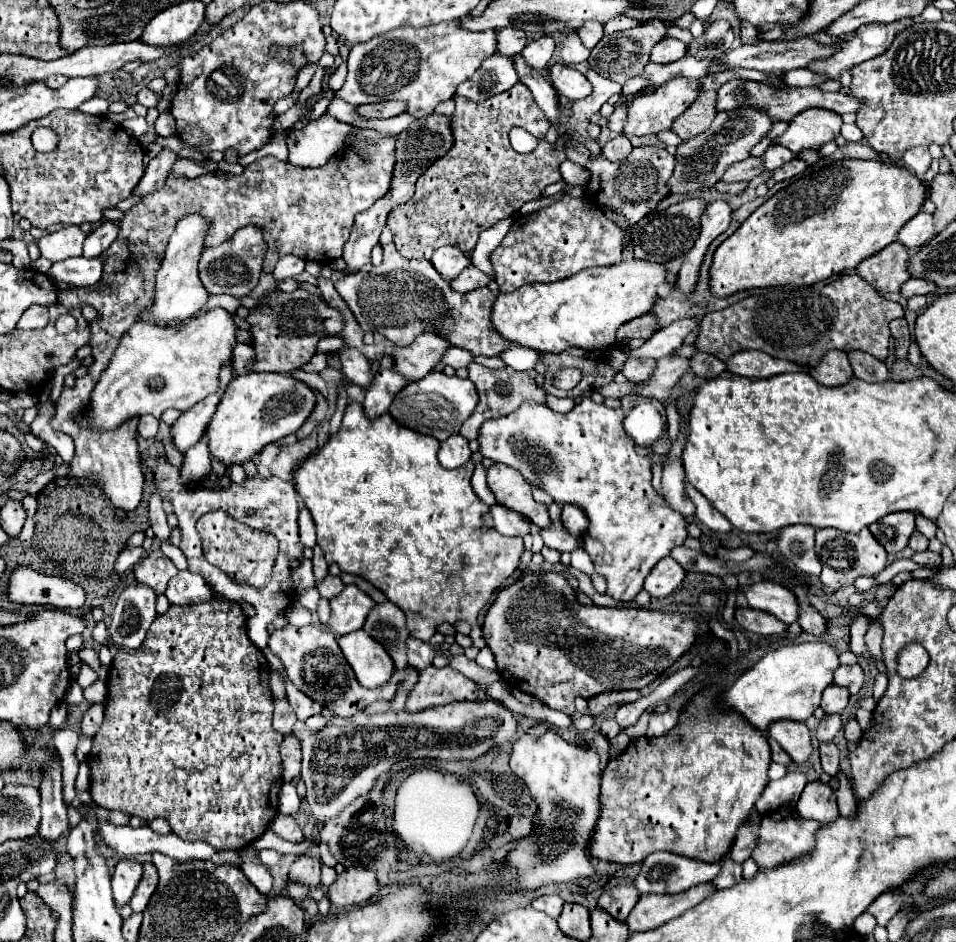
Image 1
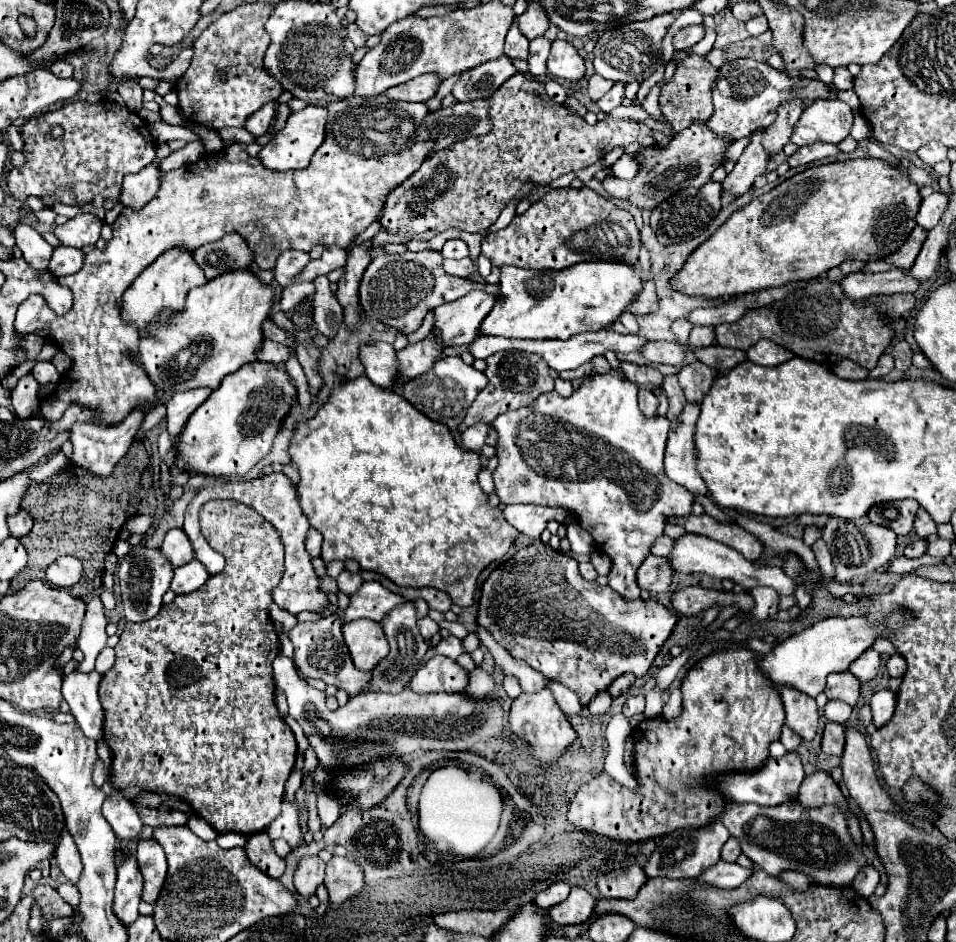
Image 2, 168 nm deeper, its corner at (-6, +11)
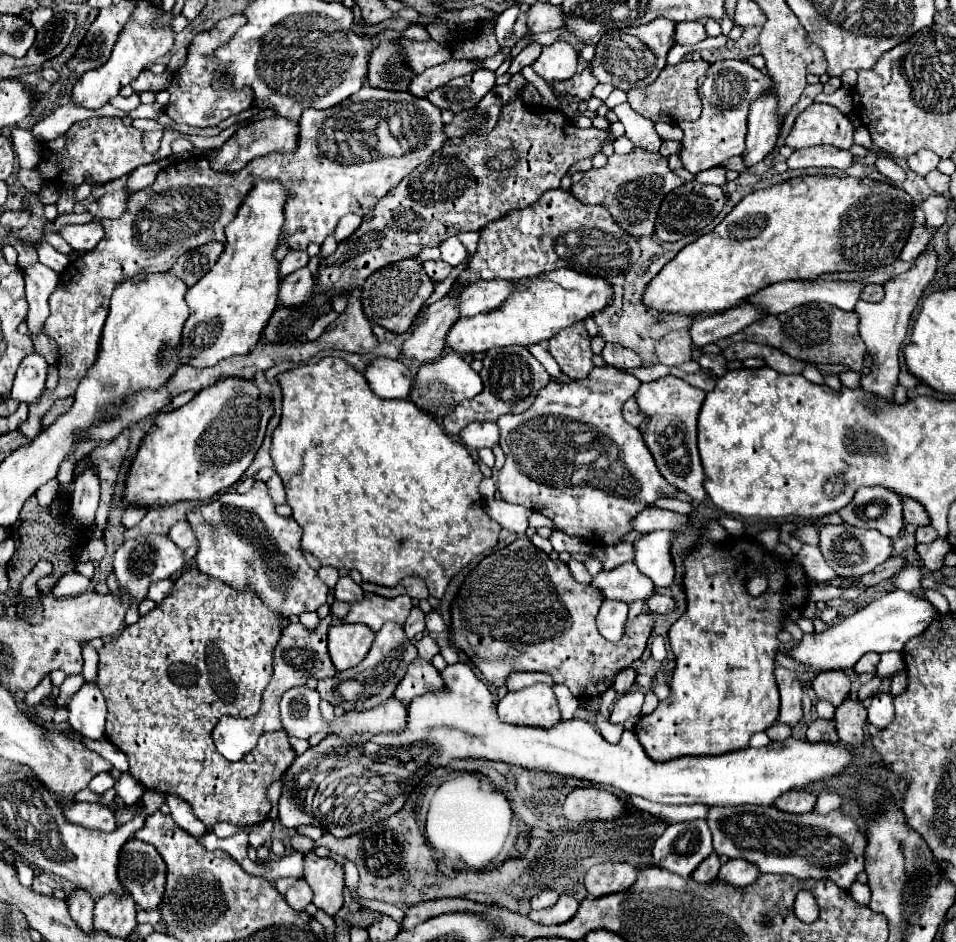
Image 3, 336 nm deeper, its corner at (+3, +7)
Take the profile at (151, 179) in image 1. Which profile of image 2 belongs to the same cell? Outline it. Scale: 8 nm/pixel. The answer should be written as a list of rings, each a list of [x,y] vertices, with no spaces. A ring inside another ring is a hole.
[[[150,164],[150,168],[144,168],[142,172],[138,172],[138,176],[126,176],[122,184],[122,194],[118,200],[126,208],[140,210],[144,204],[148,204],[156,196],[158,184],[160,184],[158,166]]]

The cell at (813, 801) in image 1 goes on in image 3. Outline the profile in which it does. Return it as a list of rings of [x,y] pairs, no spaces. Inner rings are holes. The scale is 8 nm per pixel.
[[[793,790],[785,792],[785,796],[779,796],[775,800],[775,806],[781,808],[783,812],[793,812],[793,814],[805,814],[811,812],[817,804],[817,794],[811,790]]]

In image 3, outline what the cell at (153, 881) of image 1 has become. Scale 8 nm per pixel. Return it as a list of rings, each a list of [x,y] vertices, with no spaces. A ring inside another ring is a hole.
[[[131,838],[119,856],[119,880],[143,910],[155,910],[165,890],[165,862],[153,846]]]

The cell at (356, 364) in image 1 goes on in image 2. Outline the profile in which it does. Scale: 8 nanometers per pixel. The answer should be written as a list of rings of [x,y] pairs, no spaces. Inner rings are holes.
[[[372,342],[360,346],[360,360],[366,368],[366,376],[378,388],[394,388],[398,380],[398,358],[392,344]]]

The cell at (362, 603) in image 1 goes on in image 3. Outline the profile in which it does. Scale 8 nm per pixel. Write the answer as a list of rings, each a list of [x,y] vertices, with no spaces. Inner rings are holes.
[[[365,594],[361,602],[349,606],[349,612],[343,618],[343,622],[361,622],[373,632],[377,632],[385,624],[385,620],[405,624],[411,608],[413,604],[409,596],[397,596],[389,600],[377,594]]]

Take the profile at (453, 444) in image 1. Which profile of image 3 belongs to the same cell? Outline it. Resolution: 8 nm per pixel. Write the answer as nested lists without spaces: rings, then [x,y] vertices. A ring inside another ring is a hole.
[[[473,422],[467,428],[459,432],[459,440],[469,448],[469,450],[481,450],[481,448],[491,448],[493,444],[499,442],[499,428],[495,422]]]

